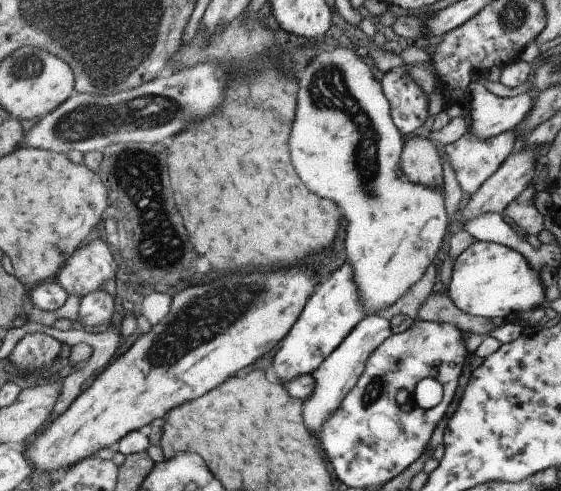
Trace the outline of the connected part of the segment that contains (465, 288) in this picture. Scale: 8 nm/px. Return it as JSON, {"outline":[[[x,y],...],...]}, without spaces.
{"outline":[[[476,242],[454,262],[447,291],[451,301],[465,313],[511,323],[545,302],[545,288],[539,271],[533,271],[521,252],[493,242]]]}

